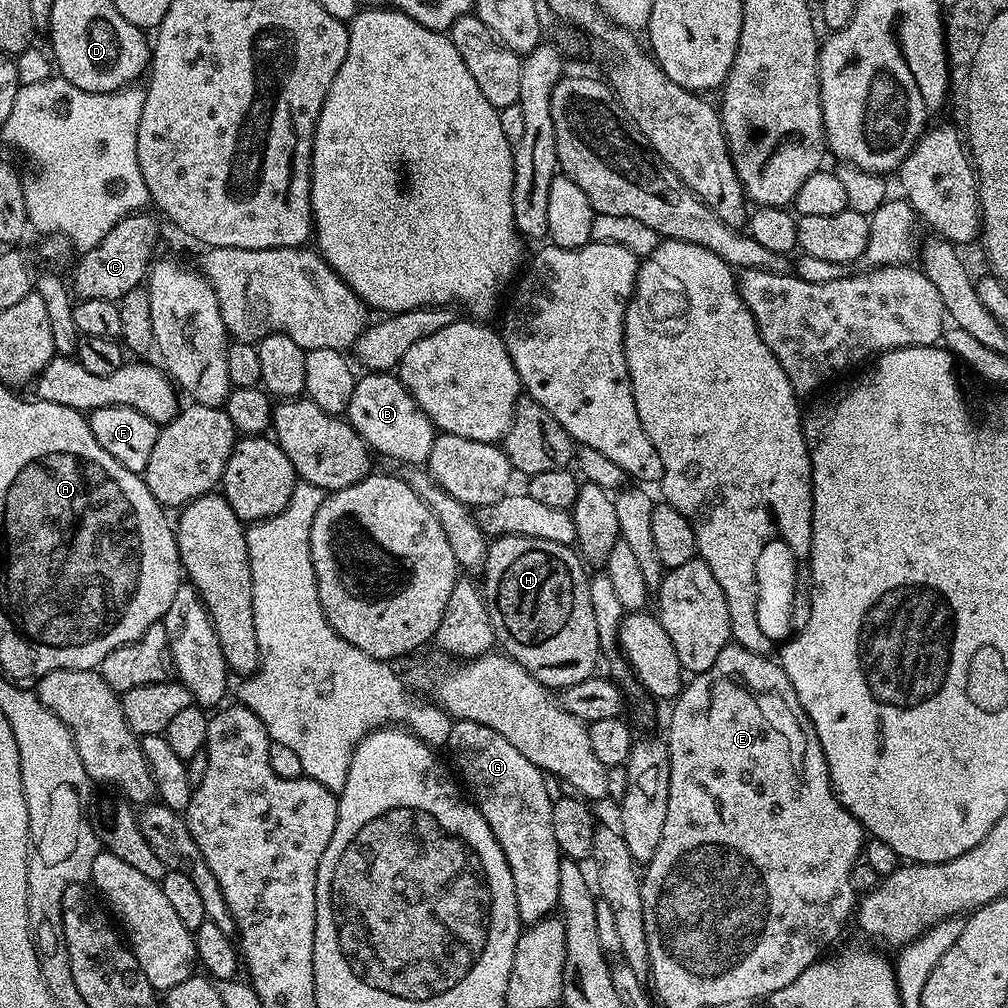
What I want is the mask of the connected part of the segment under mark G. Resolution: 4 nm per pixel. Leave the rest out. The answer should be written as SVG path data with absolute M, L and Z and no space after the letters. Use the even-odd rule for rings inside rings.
M456 720L450 730L450 738L446 745L452 751L452 760L456 763L455 771L464 775L468 788L472 791L471 799L476 808L486 818L494 838L502 846L506 862L510 866L510 874L514 878L516 905L521 921L525 925L537 924L549 915L551 908L559 905L558 870L562 853L556 844L552 829L552 799L546 794L544 785L545 773L530 763L519 750L502 734L498 734L490 726L480 724L476 720Z

